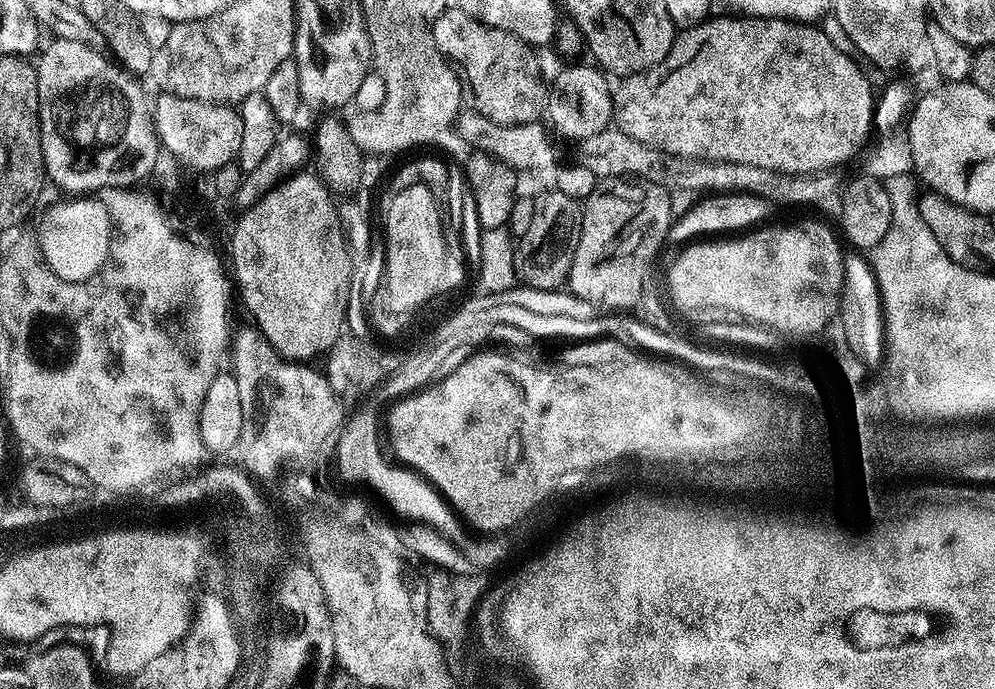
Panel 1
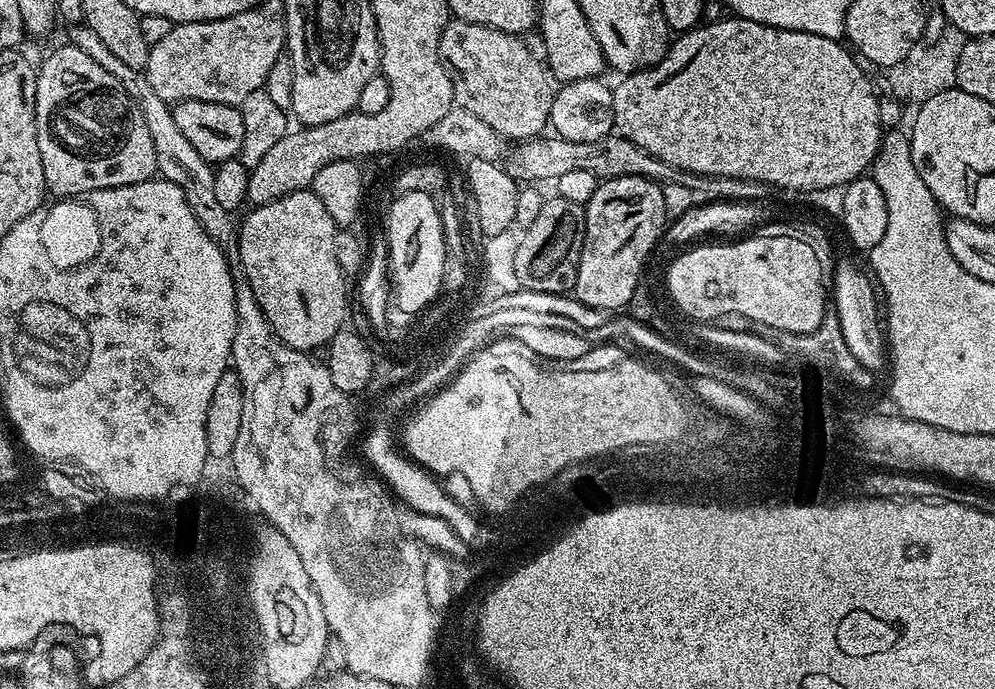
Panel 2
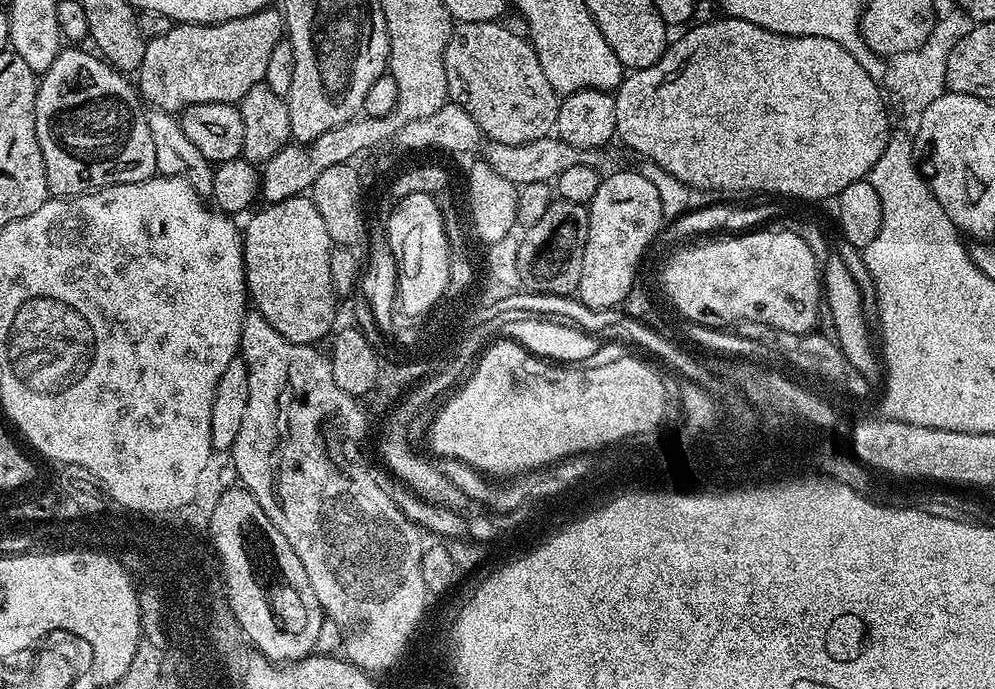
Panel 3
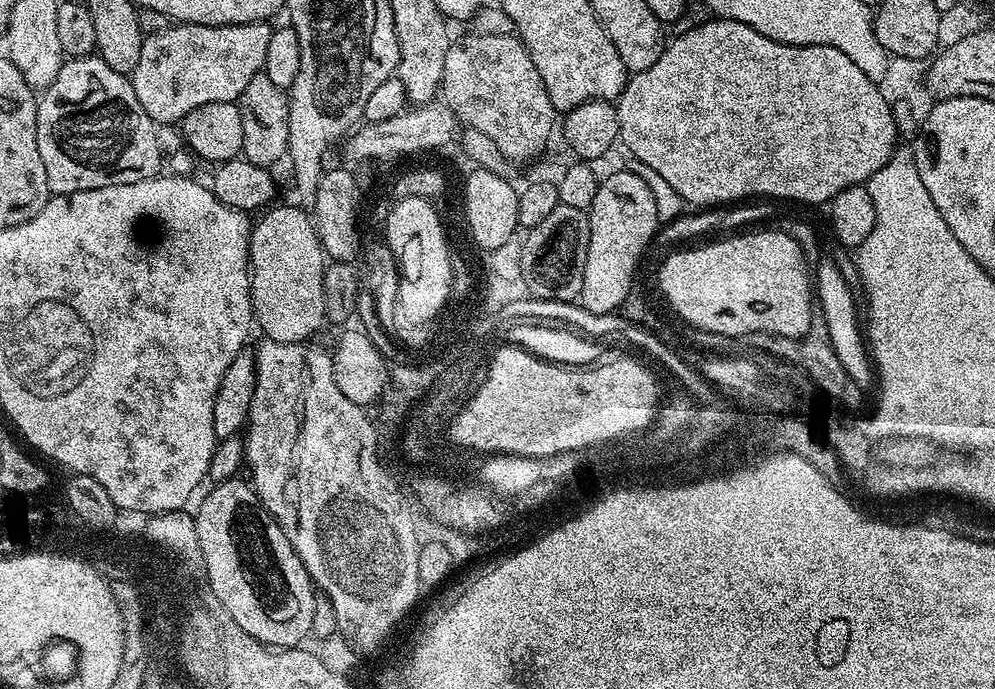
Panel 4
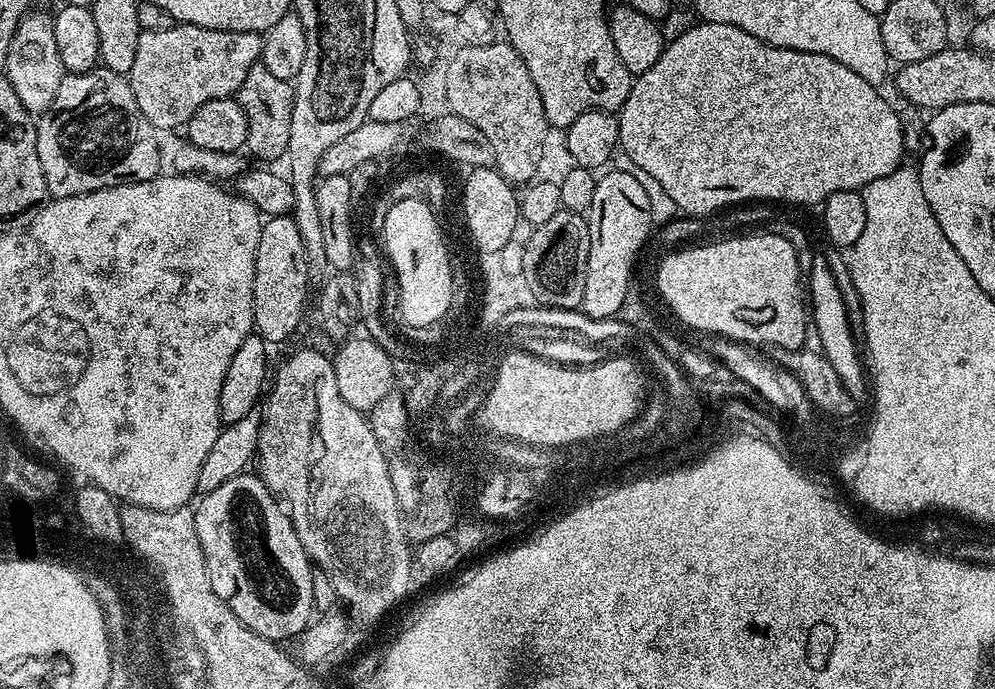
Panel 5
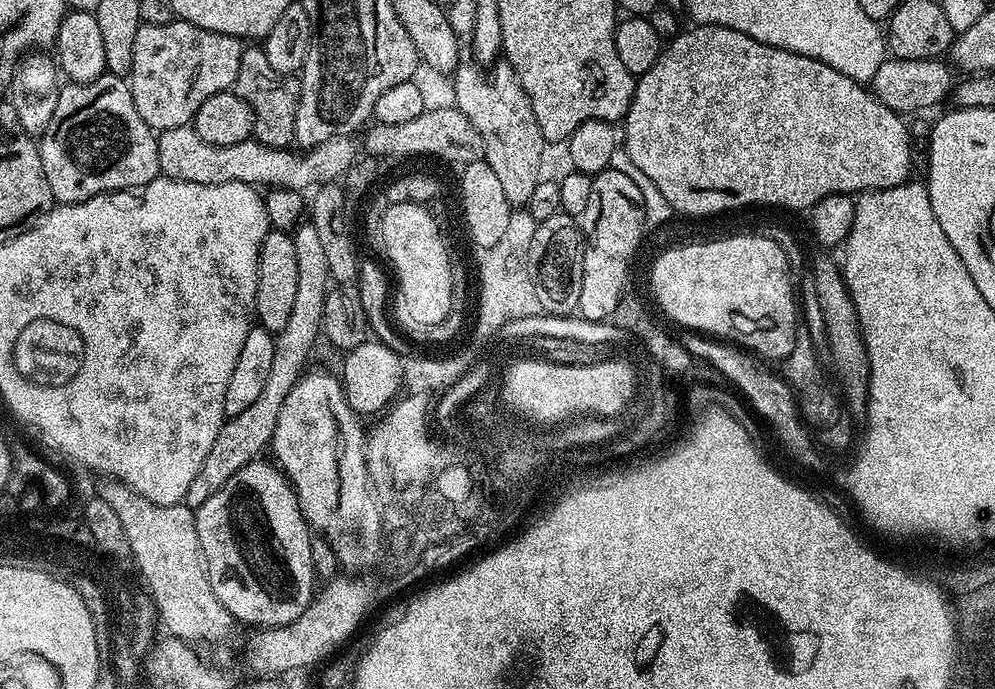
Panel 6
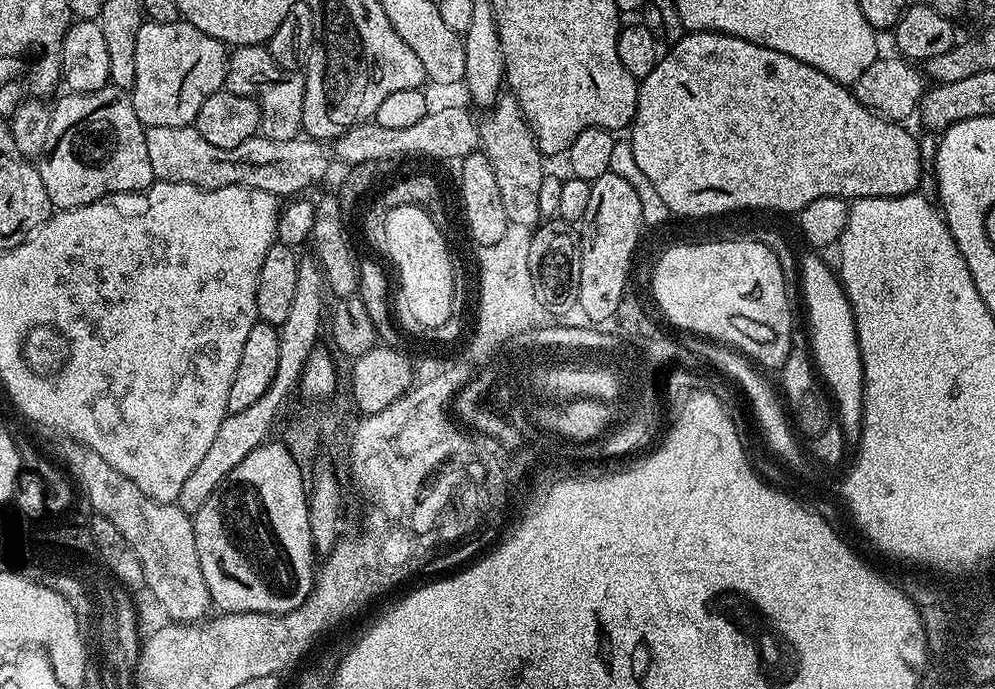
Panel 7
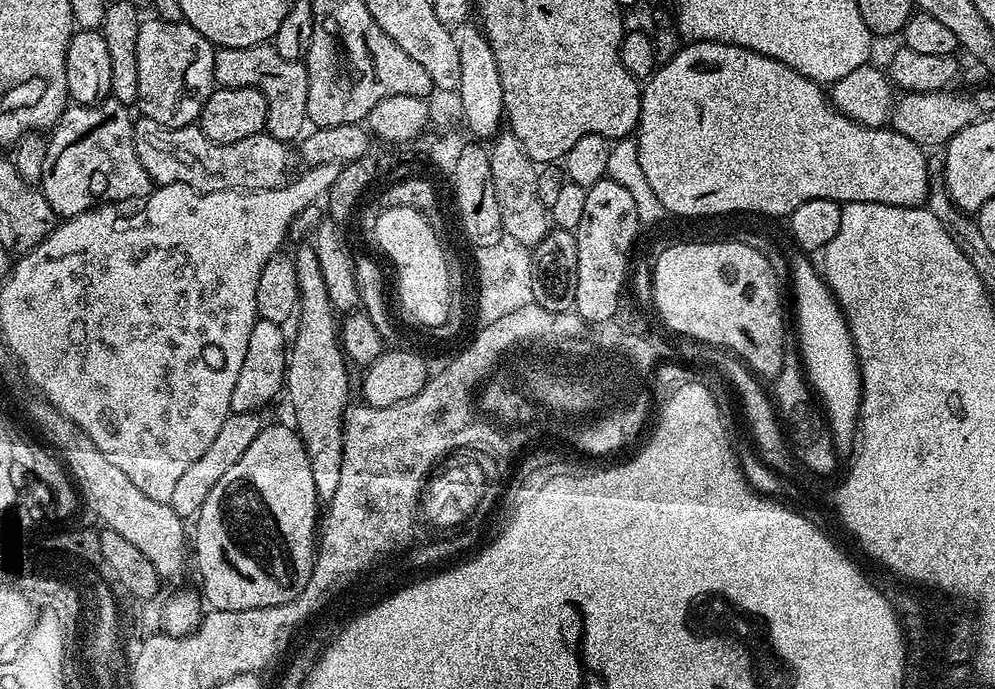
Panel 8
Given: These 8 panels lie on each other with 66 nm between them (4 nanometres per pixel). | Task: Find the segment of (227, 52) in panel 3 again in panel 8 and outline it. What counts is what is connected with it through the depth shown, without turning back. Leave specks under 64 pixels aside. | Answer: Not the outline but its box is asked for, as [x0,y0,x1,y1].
[138,19,216,128]

